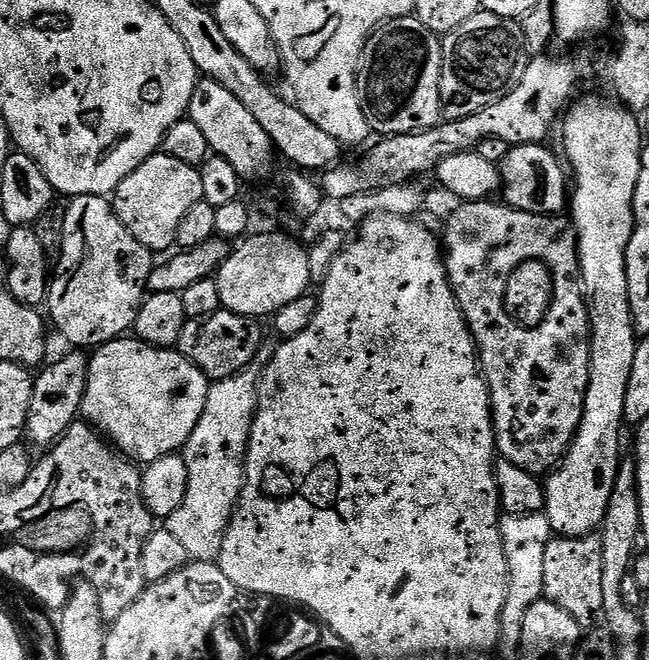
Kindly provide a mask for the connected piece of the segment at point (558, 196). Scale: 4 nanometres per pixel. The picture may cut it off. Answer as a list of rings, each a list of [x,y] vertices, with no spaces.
[[[538,143],[517,144],[509,147],[506,158],[500,165],[502,200],[508,207],[539,216],[554,216],[563,213],[569,207],[569,173],[566,171],[561,157],[559,155],[556,157],[550,149],[544,147],[548,146]]]

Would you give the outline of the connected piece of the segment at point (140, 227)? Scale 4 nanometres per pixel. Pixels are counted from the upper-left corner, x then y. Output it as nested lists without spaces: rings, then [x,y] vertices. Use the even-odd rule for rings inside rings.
[[[159,152],[150,157],[116,187],[112,205],[116,216],[135,240],[159,254],[177,245],[178,228],[186,214],[203,199],[202,178],[197,167]]]

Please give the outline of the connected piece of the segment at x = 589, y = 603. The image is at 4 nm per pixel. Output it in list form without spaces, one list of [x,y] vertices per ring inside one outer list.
[[[599,535],[554,538],[546,546],[543,599],[562,606],[582,630],[592,630],[605,615],[602,598],[602,542]]]

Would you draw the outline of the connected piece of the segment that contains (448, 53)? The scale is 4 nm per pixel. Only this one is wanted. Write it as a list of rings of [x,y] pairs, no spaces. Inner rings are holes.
[[[479,11],[470,18],[470,22],[462,22],[450,33],[443,37],[444,53],[442,54],[442,78],[440,79],[440,107],[443,115],[450,120],[466,118],[470,114],[478,114],[478,110],[486,110],[486,106],[494,106],[518,82],[522,82],[522,74],[526,74],[530,53],[523,23],[507,20],[498,14]]]

